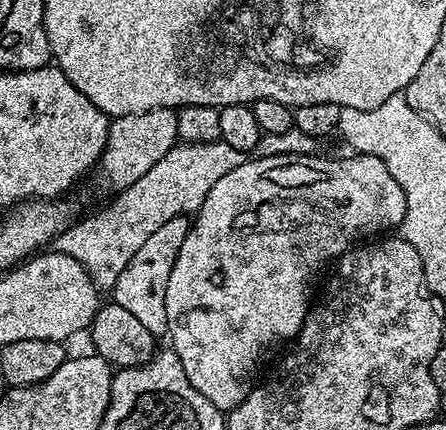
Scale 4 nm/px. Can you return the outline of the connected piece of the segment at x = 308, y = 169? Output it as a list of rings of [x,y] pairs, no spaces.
[[[353,153],[350,156],[350,159],[317,159],[316,154],[246,158],[245,163],[239,165],[239,169],[231,169],[231,173],[219,177],[219,182],[212,187],[211,193],[207,193],[207,201],[203,201],[201,208],[192,216],[189,232],[186,240],[183,241],[182,248],[179,249],[178,257],[171,269],[170,280],[167,283],[167,339],[173,342],[170,343],[171,350],[179,357],[187,381],[191,381],[193,388],[199,393],[203,393],[203,397],[207,397],[207,401],[211,401],[211,405],[215,405],[223,413],[232,411],[245,400],[245,396],[251,390],[250,384],[247,385],[245,382],[256,373],[261,358],[272,347],[296,340],[302,325],[305,324],[305,317],[311,310],[311,304],[314,302],[313,282],[316,281],[317,274],[329,262],[330,266],[334,261],[340,259],[354,245],[360,244],[370,237],[392,232],[389,231],[392,227],[394,230],[401,226],[403,217],[407,213],[407,201],[399,181],[395,181],[395,177],[391,177],[391,169],[387,169],[387,165],[382,159],[374,155]]]

